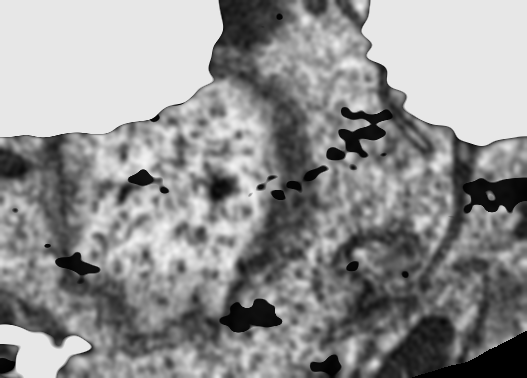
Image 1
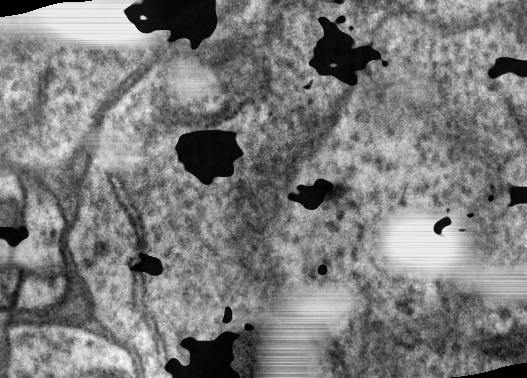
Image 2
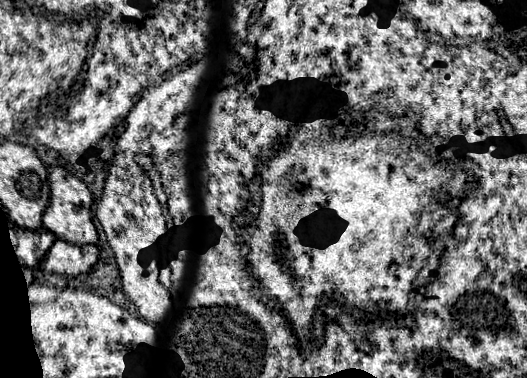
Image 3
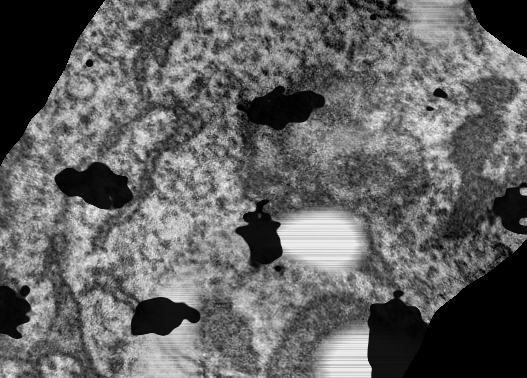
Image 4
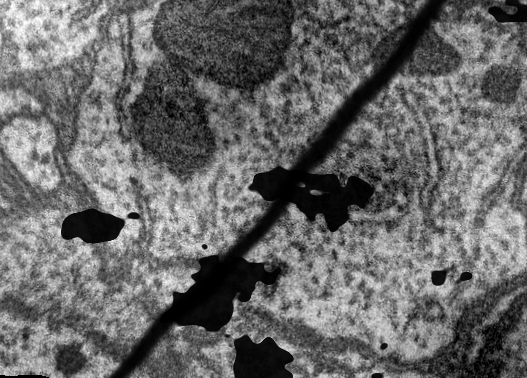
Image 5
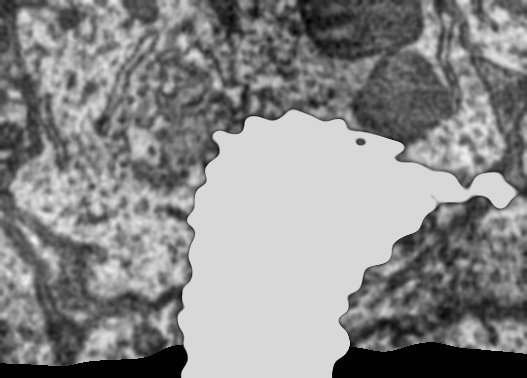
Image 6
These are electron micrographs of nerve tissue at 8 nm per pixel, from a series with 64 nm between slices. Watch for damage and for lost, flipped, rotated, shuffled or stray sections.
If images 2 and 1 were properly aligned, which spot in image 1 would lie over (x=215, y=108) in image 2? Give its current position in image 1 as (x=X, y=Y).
(x=358, y=252)

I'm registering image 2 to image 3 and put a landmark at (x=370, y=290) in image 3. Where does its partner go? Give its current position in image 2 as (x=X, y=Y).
(x=402, y=285)

